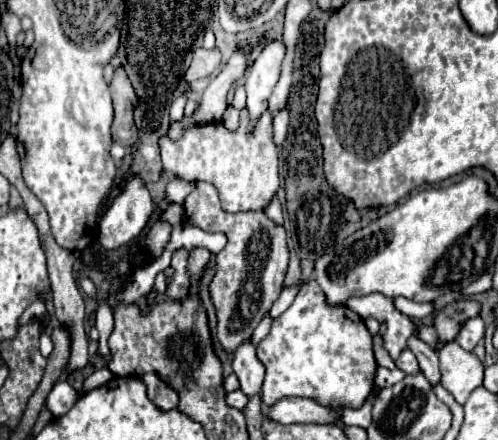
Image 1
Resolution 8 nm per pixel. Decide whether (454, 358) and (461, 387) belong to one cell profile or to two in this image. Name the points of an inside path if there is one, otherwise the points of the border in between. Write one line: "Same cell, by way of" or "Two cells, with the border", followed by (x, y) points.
Same cell, by way of (458, 373)

